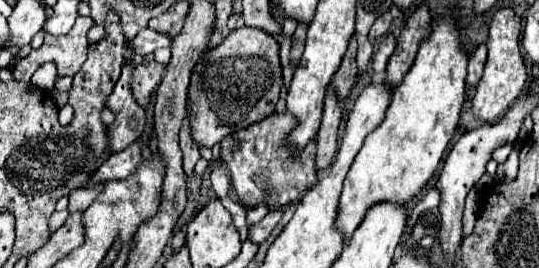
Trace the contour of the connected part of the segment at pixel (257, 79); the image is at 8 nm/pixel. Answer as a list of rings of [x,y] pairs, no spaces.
[[[238,28],[230,32],[216,48],[208,50],[194,66],[188,100],[190,100],[190,136],[206,148],[220,144],[236,130],[244,130],[274,114],[278,92],[282,88],[282,64],[278,42],[260,28]]]

